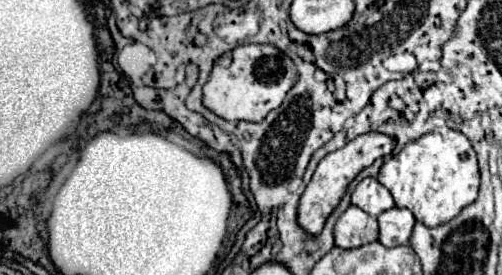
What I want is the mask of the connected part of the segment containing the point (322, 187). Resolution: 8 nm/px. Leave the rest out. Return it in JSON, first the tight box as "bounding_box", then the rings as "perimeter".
{"bounding_box":[297,133,393,235],"perimeter":[[[363,133],[363,135],[355,137],[353,141],[349,141],[345,147],[325,155],[319,161],[309,185],[305,187],[305,191],[301,195],[299,213],[297,213],[299,225],[311,235],[319,235],[327,217],[339,205],[339,201],[345,195],[349,183],[359,175],[359,171],[363,167],[369,167],[375,159],[391,155],[391,151],[393,151],[393,137],[385,137],[385,133]]]}

